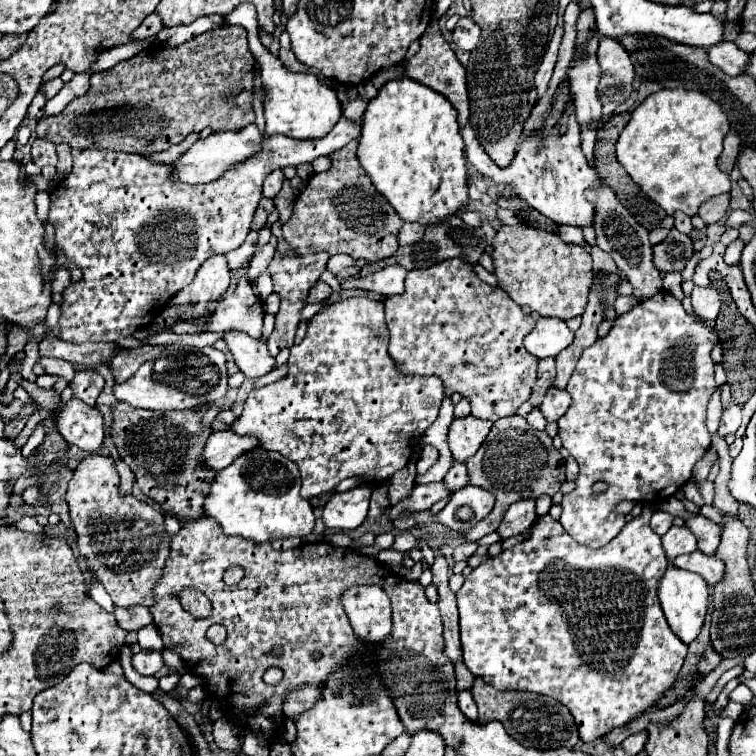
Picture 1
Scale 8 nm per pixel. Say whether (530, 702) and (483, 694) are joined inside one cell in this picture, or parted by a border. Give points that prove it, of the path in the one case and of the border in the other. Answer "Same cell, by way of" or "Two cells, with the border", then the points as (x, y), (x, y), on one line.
Same cell, by way of (506, 705)

